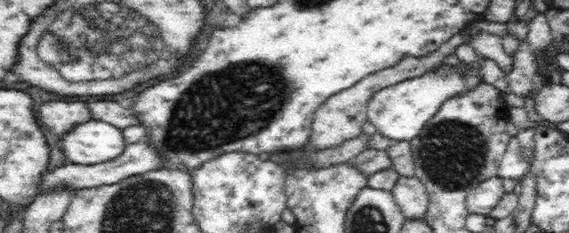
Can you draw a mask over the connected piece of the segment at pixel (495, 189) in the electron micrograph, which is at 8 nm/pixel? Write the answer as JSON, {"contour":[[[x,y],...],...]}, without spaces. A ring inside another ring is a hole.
{"contour":[[[496,176],[483,181],[476,189],[467,194],[465,205],[470,214],[487,216],[503,196],[502,179]]]}

